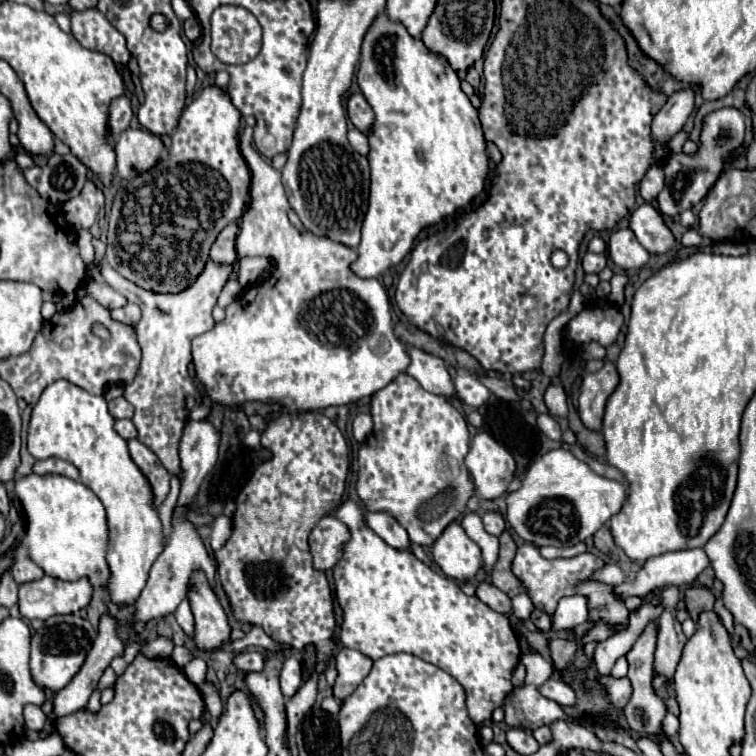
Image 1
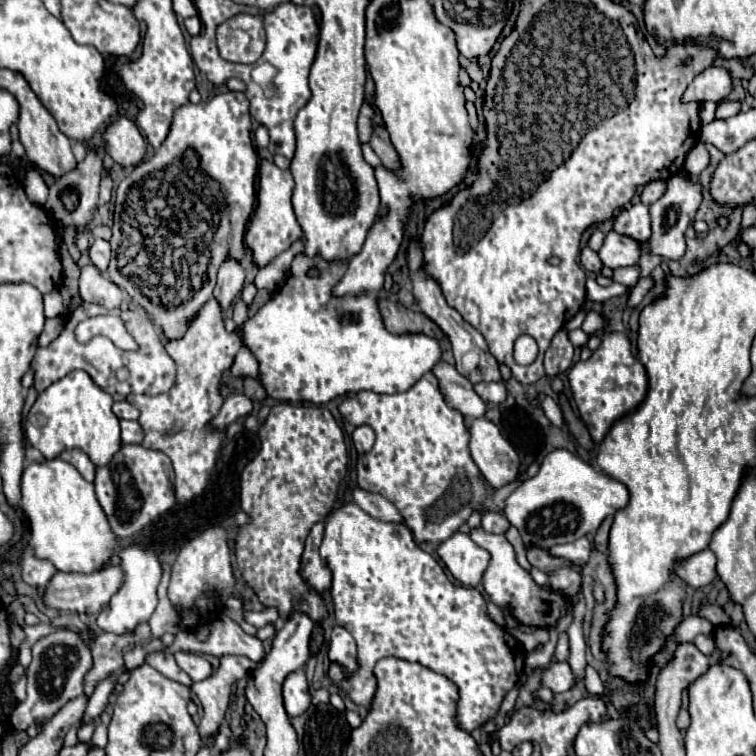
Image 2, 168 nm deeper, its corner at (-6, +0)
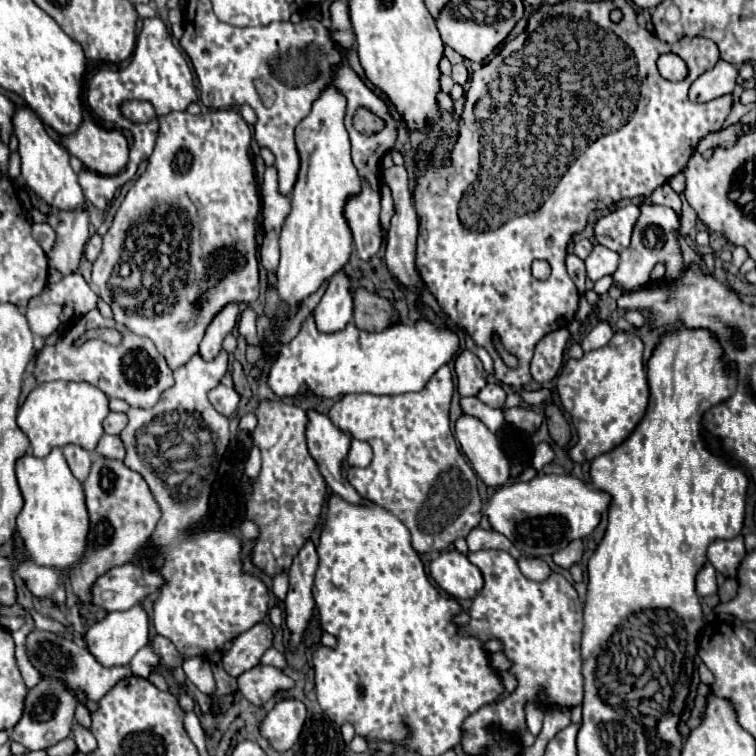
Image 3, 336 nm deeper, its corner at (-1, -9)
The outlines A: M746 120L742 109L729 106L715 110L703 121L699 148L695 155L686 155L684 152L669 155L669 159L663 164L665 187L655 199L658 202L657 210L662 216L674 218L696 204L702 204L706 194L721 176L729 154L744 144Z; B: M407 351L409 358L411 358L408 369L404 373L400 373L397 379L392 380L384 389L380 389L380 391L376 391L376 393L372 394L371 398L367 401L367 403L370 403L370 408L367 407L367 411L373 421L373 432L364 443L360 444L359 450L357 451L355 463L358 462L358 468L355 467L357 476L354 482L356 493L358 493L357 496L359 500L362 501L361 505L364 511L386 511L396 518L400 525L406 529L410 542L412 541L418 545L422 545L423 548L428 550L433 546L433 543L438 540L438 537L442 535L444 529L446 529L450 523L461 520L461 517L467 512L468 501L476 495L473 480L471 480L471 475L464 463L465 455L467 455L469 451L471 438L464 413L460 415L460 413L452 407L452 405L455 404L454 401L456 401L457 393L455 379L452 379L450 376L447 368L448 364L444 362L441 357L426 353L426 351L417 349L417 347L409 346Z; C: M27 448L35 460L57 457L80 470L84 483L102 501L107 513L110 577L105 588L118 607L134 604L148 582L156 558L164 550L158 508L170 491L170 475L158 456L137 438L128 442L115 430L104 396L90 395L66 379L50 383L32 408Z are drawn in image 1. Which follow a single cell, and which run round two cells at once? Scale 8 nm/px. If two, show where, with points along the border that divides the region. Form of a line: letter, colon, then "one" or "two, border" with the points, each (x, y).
A: one
B: two, border (404, 372), (409, 374), (425, 390), (453, 401)
C: two, border (127, 442), (129, 457), (147, 481), (153, 505), (156, 508)

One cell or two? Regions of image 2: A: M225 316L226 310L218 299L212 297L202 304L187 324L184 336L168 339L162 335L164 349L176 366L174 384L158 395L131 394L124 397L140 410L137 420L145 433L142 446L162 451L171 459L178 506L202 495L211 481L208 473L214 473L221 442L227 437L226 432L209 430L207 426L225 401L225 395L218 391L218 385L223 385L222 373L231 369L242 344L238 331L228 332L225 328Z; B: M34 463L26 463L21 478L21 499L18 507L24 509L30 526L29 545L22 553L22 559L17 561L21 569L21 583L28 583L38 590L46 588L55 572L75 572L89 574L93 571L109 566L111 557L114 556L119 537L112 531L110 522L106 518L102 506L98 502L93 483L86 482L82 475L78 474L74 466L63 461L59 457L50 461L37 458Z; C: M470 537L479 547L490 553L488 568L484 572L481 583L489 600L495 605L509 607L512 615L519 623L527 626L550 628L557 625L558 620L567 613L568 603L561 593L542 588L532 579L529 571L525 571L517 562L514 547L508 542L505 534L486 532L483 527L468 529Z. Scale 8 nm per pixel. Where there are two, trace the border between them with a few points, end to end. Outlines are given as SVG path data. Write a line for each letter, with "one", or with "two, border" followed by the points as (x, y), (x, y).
A: one
B: two, border (28, 546), (36, 557), (47, 560), (57, 570)
C: one

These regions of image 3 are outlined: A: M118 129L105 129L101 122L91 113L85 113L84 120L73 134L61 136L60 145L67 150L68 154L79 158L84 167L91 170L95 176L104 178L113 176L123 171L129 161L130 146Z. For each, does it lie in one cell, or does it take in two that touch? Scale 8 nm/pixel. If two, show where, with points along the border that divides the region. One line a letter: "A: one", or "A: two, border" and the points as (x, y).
A: one

